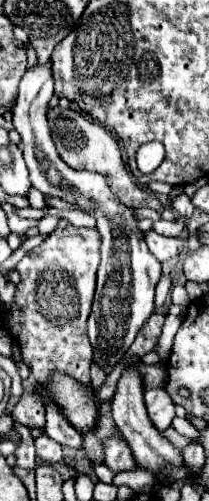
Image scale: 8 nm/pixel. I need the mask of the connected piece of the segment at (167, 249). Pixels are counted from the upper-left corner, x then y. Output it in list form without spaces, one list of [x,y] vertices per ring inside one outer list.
[[[155,230],[145,232],[145,242],[147,242],[151,254],[153,254],[157,260],[161,260],[161,262],[165,262],[165,260],[169,260],[169,258],[175,258],[177,254],[181,254],[181,252],[185,250],[185,242],[183,242],[181,238],[161,236],[161,234],[157,234]]]

